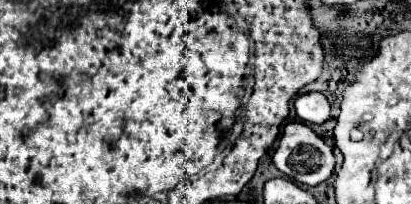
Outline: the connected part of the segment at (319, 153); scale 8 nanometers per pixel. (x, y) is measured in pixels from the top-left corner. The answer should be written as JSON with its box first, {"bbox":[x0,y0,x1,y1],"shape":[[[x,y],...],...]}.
{"bbox":[273,121,335,187],"shape":[[[297,121],[285,125],[281,139],[279,139],[279,147],[273,155],[273,163],[283,175],[287,175],[299,183],[305,183],[309,187],[315,187],[315,185],[323,183],[325,179],[329,179],[335,169],[333,149],[329,145],[325,145],[325,141],[311,127],[307,127],[305,123],[297,123]]]}

